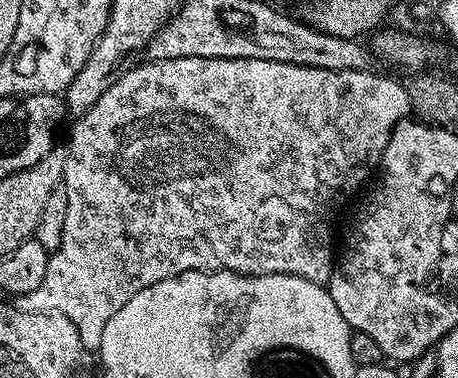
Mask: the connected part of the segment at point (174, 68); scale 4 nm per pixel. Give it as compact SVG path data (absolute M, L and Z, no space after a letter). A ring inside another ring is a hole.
M202 57L163 59L162 61L146 60L144 64L137 65L134 69L126 68L121 76L111 83L111 87L107 87L107 91L103 91L99 95L97 102L81 118L72 122L74 124L73 134L70 135L69 141L67 140L67 163L65 164L65 179L63 182L67 191L67 220L63 222L61 242L57 249L50 252L47 275L43 275L43 283L39 287L35 287L35 291L24 294L19 301L20 308L32 313L58 313L67 319L71 319L71 323L75 323L75 327L79 331L79 339L83 339L83 343L91 351L100 350L103 331L107 327L111 315L115 315L115 311L119 311L119 307L123 307L123 303L127 303L127 299L135 299L135 295L139 295L139 291L143 291L143 287L151 287L163 279L171 279L175 275L186 273L187 271L230 269L233 273L247 273L250 277L286 273L287 275L299 275L303 279L314 281L316 285L325 285L329 280L329 276L333 274L335 264L333 224L337 221L337 212L352 199L353 192L365 180L368 182L374 176L375 170L380 166L383 151L391 139L391 131L401 121L406 120L411 113L408 88L404 84L401 86L399 82L392 81L389 77L379 77L375 71L333 71L323 67L311 67L306 70L303 65L279 63L278 61L268 61L267 59L203 59ZM307 73L309 77L314 77L321 86L309 85L305 89L305 76L307 76Z

